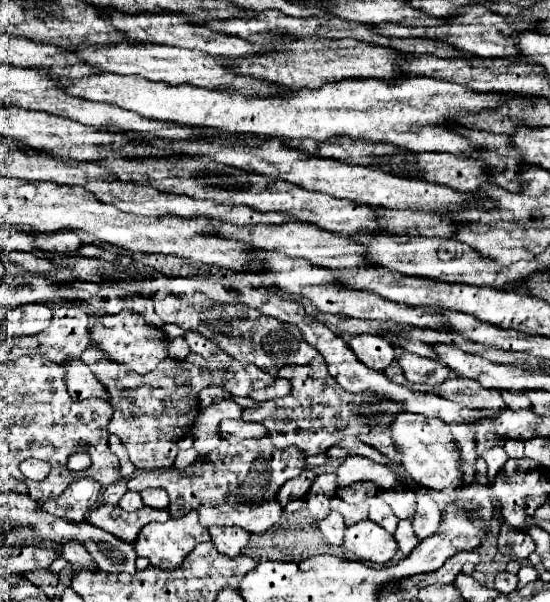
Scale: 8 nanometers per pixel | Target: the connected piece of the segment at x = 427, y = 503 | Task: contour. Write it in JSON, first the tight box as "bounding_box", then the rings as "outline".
{"bounding_box":[413,497,441,539],"outline":[[[421,497],[417,501],[417,511],[413,517],[413,529],[419,539],[427,539],[437,531],[437,525],[441,521],[441,509],[431,509],[431,499]]]}

